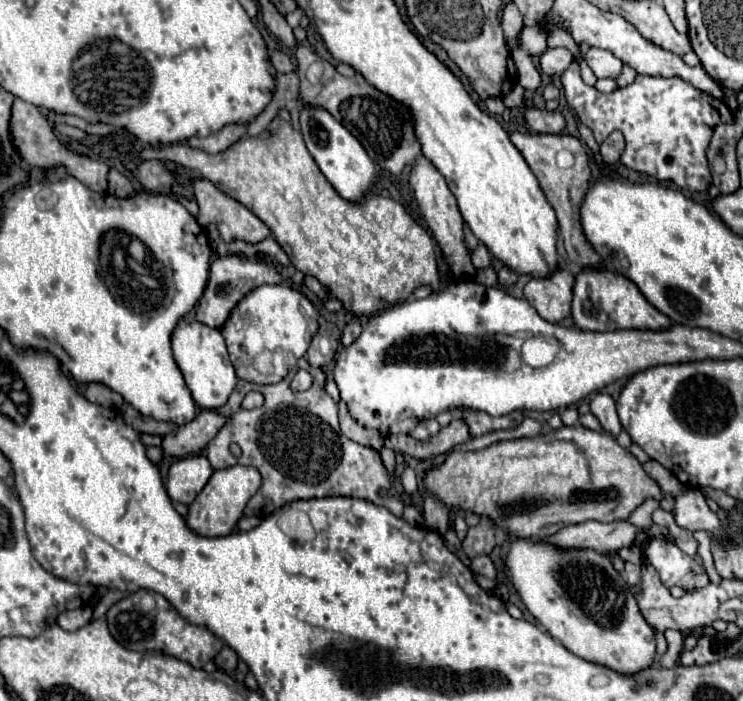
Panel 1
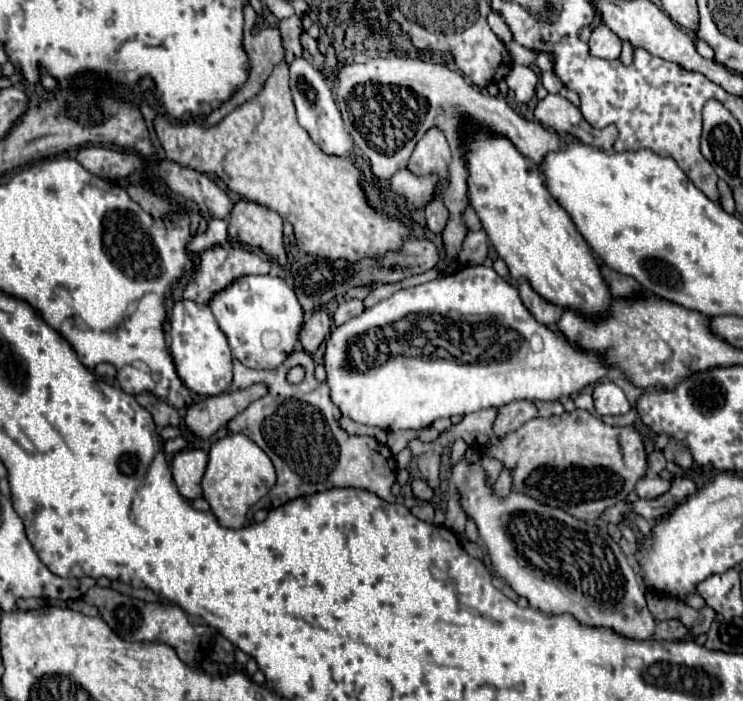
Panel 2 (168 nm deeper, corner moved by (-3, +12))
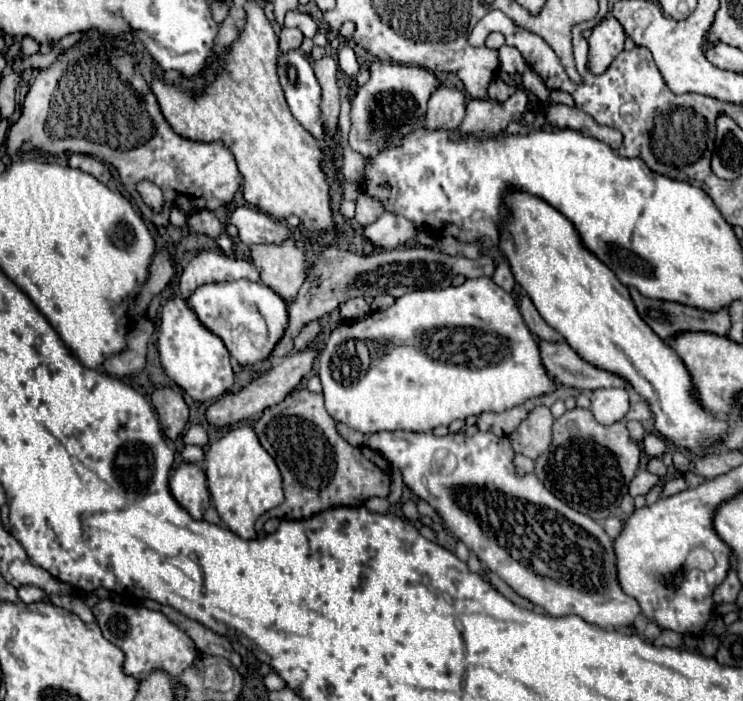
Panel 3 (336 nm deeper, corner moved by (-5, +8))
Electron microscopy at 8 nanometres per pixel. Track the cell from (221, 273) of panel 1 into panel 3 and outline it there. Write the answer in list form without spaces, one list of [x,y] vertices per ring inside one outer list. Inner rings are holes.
[[[200,252],[182,272],[180,276],[180,292],[182,298],[188,300],[198,286],[228,282],[228,280],[260,280],[260,272],[250,260],[234,258],[218,252]]]

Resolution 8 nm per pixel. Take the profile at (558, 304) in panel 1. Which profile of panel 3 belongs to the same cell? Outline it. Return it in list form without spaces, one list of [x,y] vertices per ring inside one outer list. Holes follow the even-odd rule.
[[[528,296],[520,298],[520,314],[522,314],[526,326],[530,328],[530,332],[536,334],[540,340],[560,340],[562,338],[552,326],[546,324],[546,320],[538,314],[538,310],[534,308],[534,304]]]

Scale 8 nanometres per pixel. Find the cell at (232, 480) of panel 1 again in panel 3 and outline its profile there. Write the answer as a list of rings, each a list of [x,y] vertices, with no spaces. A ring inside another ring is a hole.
[[[250,424],[230,430],[224,438],[210,446],[206,452],[206,476],[212,502],[224,526],[246,540],[256,538],[256,518],[284,500],[280,470],[272,456],[260,446]]]

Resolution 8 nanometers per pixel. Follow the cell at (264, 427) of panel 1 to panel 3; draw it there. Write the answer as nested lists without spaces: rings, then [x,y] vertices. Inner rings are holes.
[[[306,388],[290,392],[280,404],[264,410],[254,422],[254,432],[284,478],[284,502],[260,520],[304,520],[334,506],[362,506],[368,498],[386,498],[390,492],[392,468],[388,460],[368,446],[348,444],[336,432],[334,418],[324,408],[322,394]]]

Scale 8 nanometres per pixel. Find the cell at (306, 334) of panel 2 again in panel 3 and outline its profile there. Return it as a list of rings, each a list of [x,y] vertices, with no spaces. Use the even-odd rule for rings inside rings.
[[[310,322],[310,324],[306,324],[304,328],[302,328],[302,332],[296,336],[296,340],[294,340],[294,350],[296,352],[302,352],[304,348],[310,348],[310,344],[318,338],[322,334],[322,326],[320,326],[320,322]]]

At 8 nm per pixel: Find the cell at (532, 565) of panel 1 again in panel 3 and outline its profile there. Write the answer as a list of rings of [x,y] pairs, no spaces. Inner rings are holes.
[[[378,432],[368,438],[366,446],[382,452],[392,468],[402,470],[406,486],[440,512],[450,532],[474,550],[480,562],[496,572],[522,598],[544,608],[546,614],[576,614],[600,628],[632,628],[634,620],[642,614],[636,600],[620,588],[616,552],[612,548],[614,540],[596,520],[560,502],[534,474],[516,476],[512,464],[514,452],[506,436],[500,438],[492,432],[476,432],[468,438],[456,432],[438,438],[428,432]]]

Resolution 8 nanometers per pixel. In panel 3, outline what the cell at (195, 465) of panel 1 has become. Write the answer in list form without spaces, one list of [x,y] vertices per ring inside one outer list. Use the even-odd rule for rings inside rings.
[[[184,462],[170,476],[170,492],[176,502],[190,512],[192,518],[200,520],[204,510],[210,506],[210,492],[206,486],[206,474],[198,464]]]

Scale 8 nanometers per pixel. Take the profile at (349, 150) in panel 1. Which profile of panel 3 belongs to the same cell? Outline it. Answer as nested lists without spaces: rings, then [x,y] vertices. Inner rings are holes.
[[[292,50],[280,56],[278,62],[280,82],[286,94],[292,116],[308,130],[316,140],[324,140],[324,120],[320,112],[322,88],[316,80],[312,64],[302,50]]]

